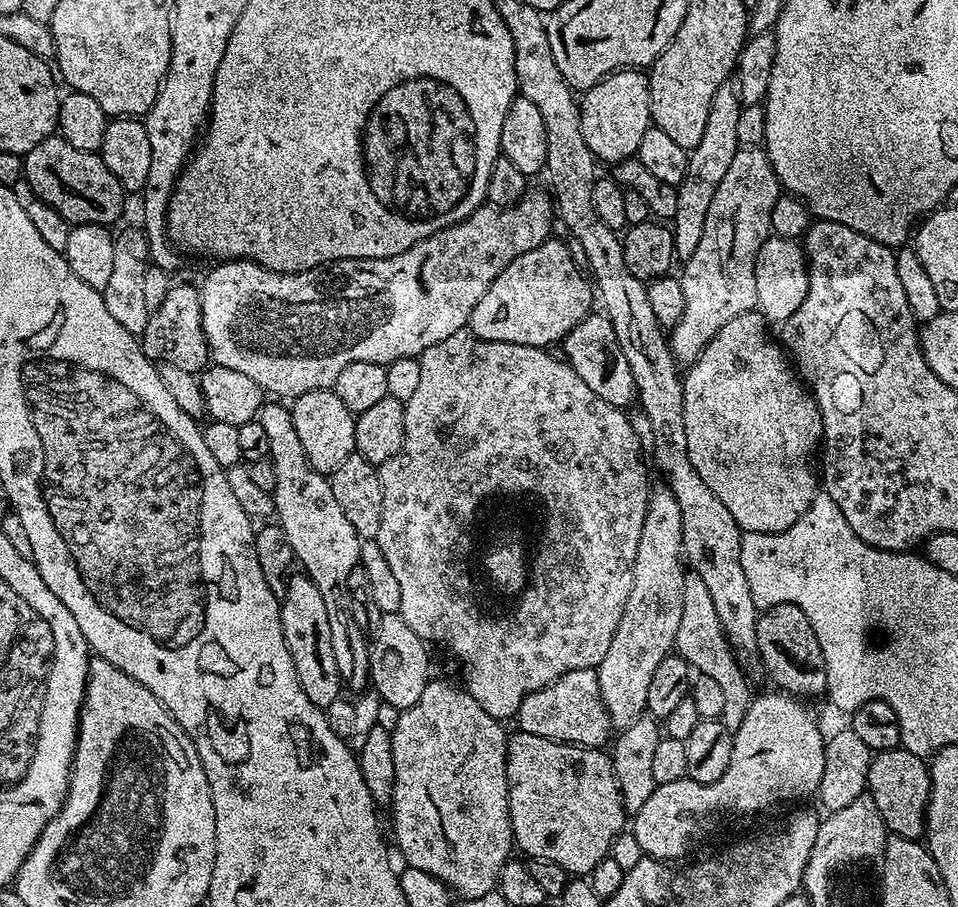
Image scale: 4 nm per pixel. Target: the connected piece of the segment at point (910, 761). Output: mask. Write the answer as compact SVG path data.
M904 747L878 752L872 757L866 792L873 796L879 813L892 836L920 840L926 832L928 795L932 792L932 774L927 759L910 754Z

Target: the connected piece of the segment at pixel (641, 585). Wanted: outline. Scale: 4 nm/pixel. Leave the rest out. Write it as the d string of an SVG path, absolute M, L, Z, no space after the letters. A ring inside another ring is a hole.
M663 486L653 487L648 494L646 522L642 522L642 538L638 538L638 554L632 567L632 585L618 622L610 650L602 658L598 674L598 690L608 711L613 729L619 730L636 722L646 712L646 694L650 677L662 658L676 647L676 635L682 620L683 580L682 514L674 494Z

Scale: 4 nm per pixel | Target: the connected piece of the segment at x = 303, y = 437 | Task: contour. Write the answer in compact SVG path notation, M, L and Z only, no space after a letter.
M315 388L306 394L295 397L291 401L290 407L294 418L294 430L298 430L298 438L302 441L302 450L306 454L310 466L323 476L331 477L332 472L338 470L338 466L342 466L342 462L346 462L346 458L353 456L356 451L354 442L356 416L350 410L346 410L342 398L338 398L335 390L327 388Z

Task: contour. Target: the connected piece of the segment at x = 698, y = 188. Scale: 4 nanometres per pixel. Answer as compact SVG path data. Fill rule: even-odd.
M735 83L718 86L718 94L714 94L714 99L710 101L706 130L702 133L698 146L694 146L688 153L686 178L682 178L676 190L678 210L670 221L677 261L688 260L690 254L694 254L695 248L698 247L702 230L706 227L706 214L710 214L710 201L714 199L730 162L734 162L734 154L742 147L738 142L738 114L741 107L740 94Z

